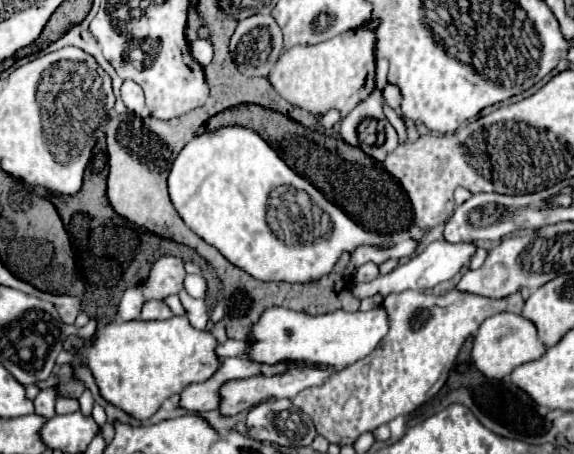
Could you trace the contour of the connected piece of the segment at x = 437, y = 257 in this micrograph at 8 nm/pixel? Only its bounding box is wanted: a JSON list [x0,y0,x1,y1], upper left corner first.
[352,241,476,299]

